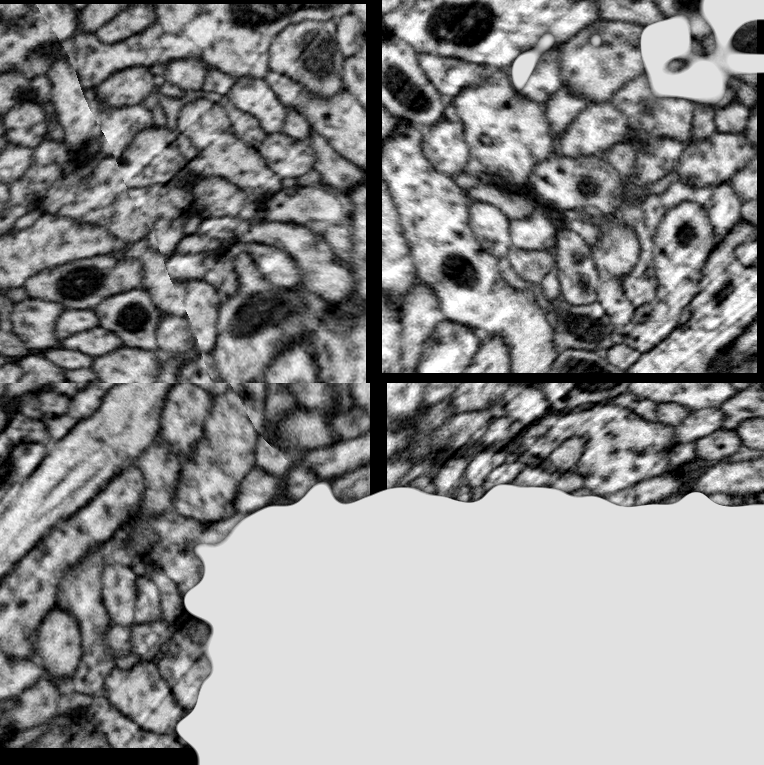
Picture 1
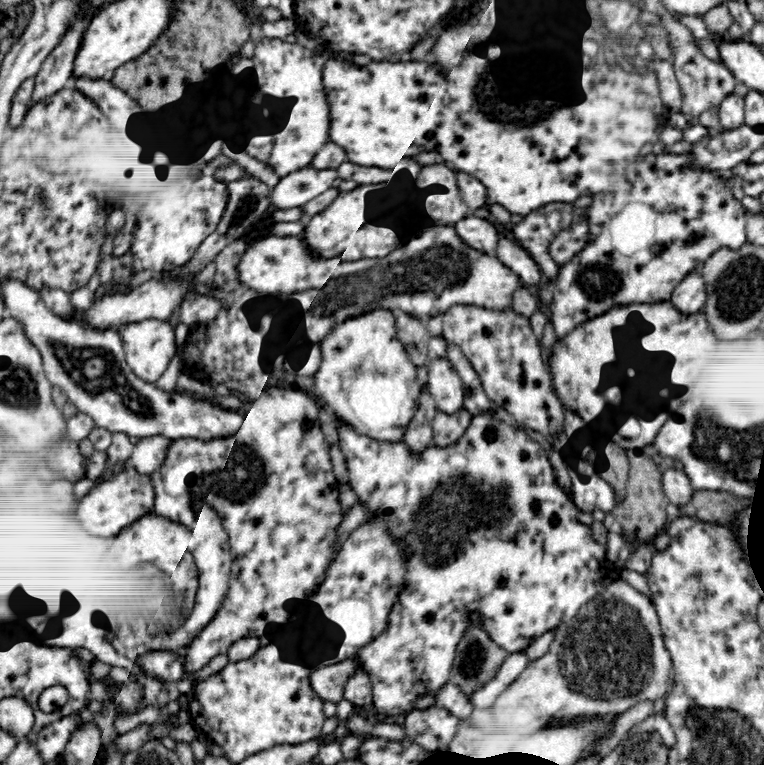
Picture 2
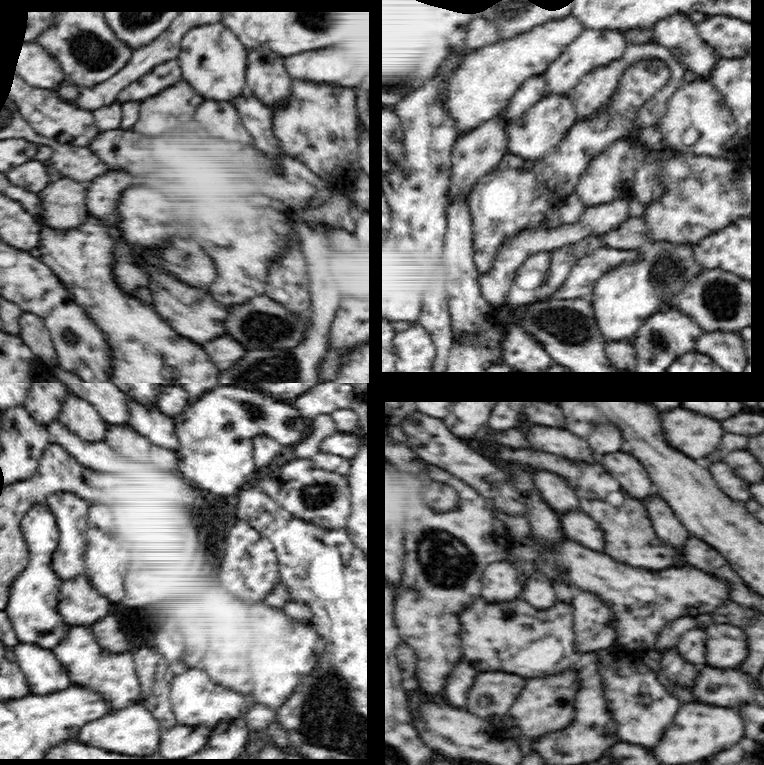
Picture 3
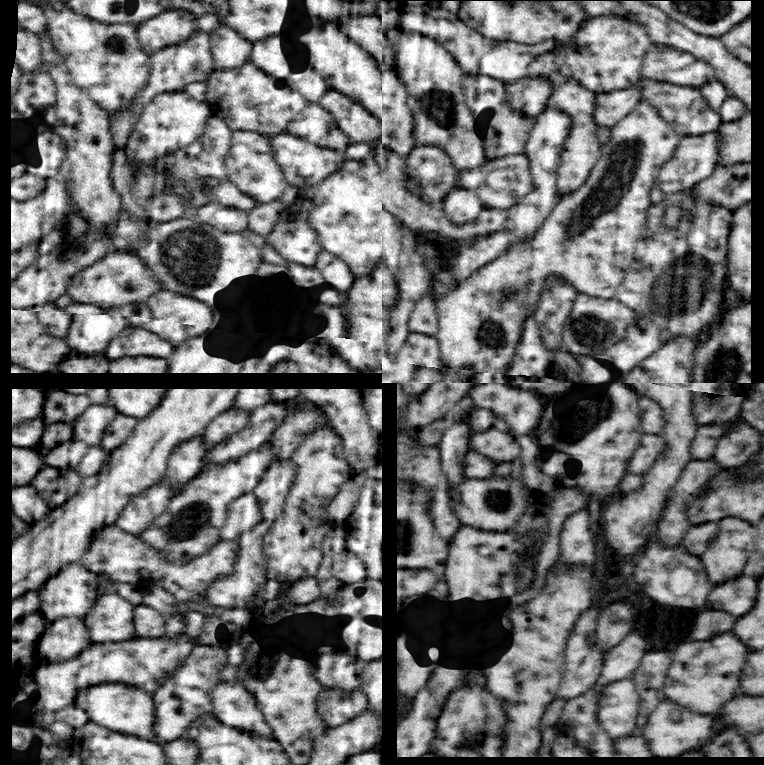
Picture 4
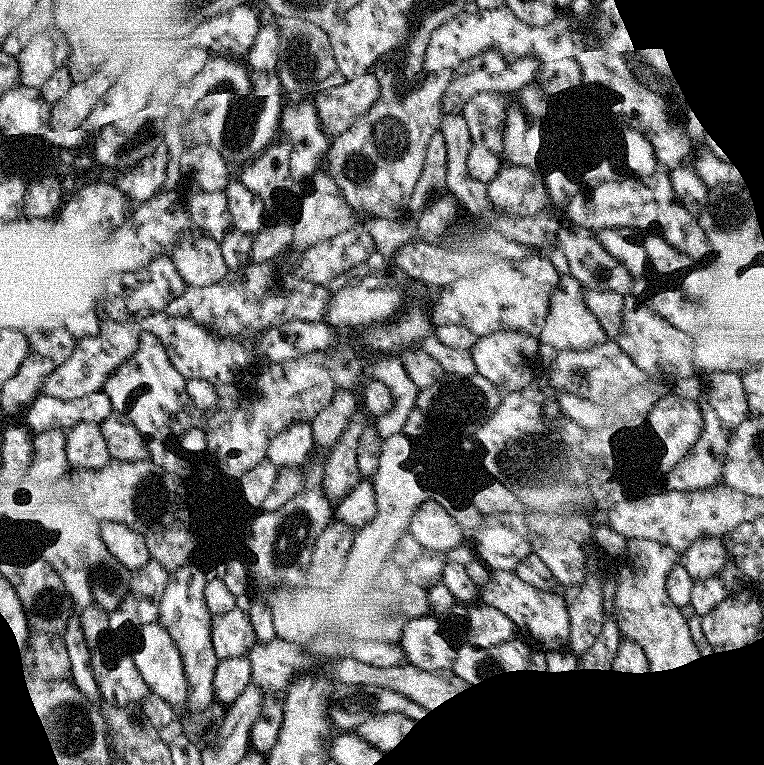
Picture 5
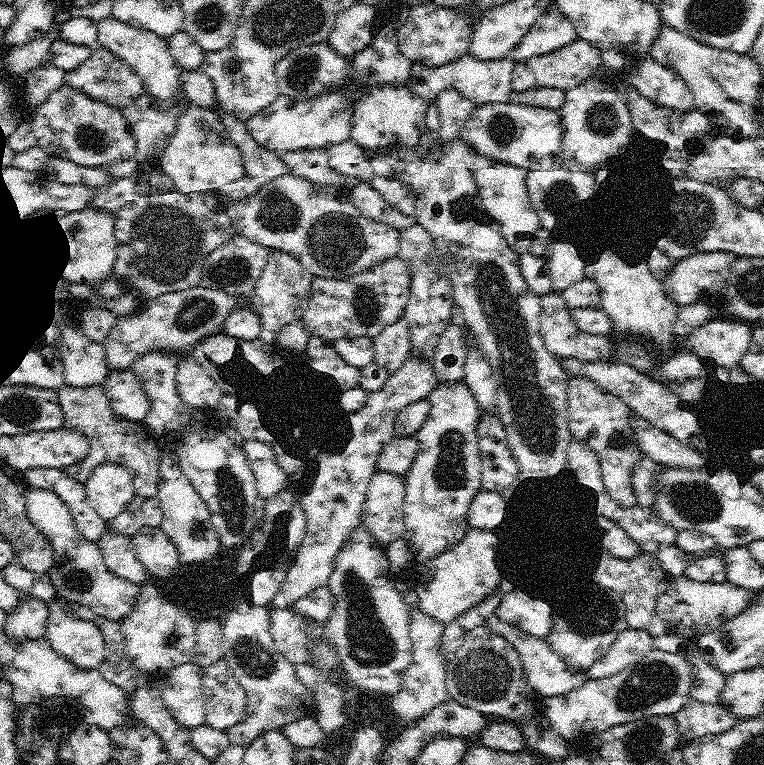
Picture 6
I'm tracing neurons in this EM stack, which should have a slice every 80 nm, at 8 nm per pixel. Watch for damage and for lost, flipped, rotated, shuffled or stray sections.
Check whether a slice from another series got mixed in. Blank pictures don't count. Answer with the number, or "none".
2

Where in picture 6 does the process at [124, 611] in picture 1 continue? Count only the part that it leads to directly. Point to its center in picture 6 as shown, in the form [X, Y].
[741, 569]

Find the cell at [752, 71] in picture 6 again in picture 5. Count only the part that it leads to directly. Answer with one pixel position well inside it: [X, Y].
[722, 405]

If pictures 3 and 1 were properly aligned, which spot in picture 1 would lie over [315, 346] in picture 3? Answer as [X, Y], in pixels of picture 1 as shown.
[551, 339]

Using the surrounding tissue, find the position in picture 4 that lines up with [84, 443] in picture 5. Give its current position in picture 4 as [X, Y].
[338, 705]

